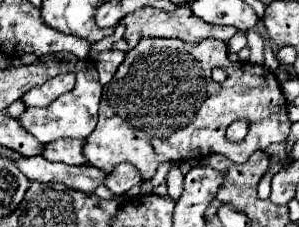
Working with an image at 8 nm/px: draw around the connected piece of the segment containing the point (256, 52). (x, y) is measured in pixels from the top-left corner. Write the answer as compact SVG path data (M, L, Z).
M255 29L245 31L245 35L247 35L247 41L249 41L249 49L251 49L249 61L261 65L263 63L263 37Z

